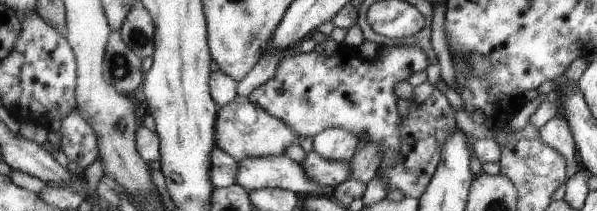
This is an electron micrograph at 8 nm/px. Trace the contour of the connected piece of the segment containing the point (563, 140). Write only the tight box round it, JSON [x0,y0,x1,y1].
[539,113,580,179]

